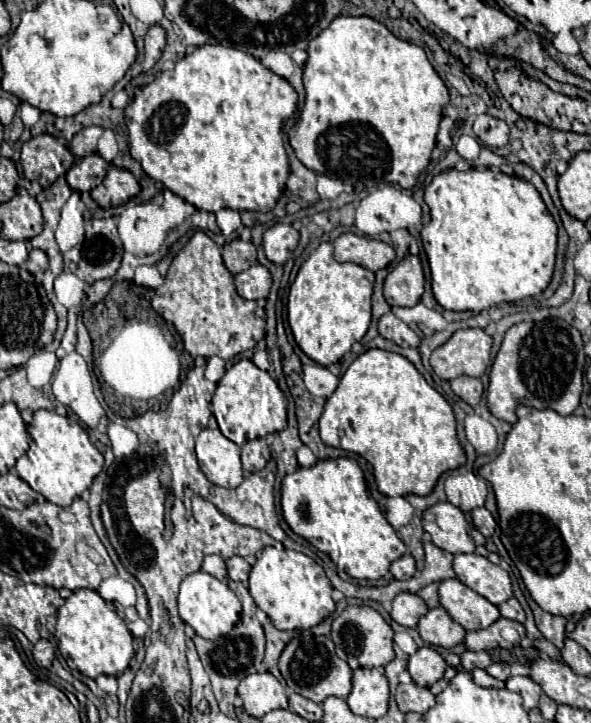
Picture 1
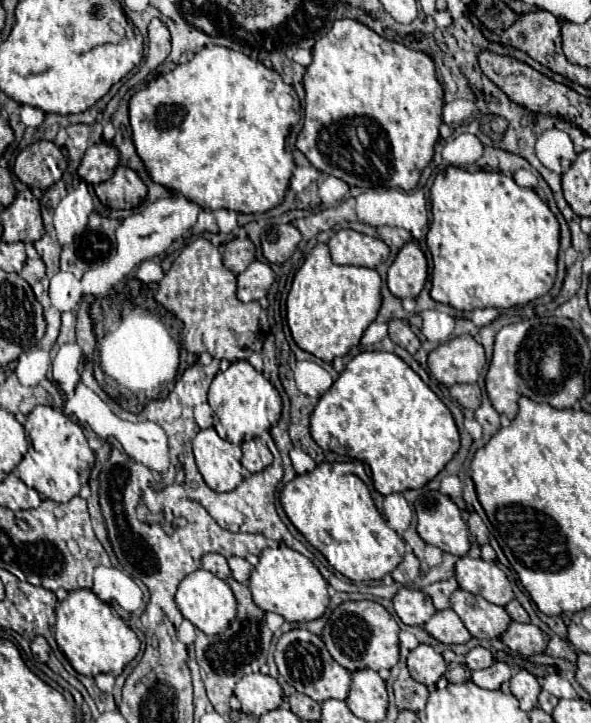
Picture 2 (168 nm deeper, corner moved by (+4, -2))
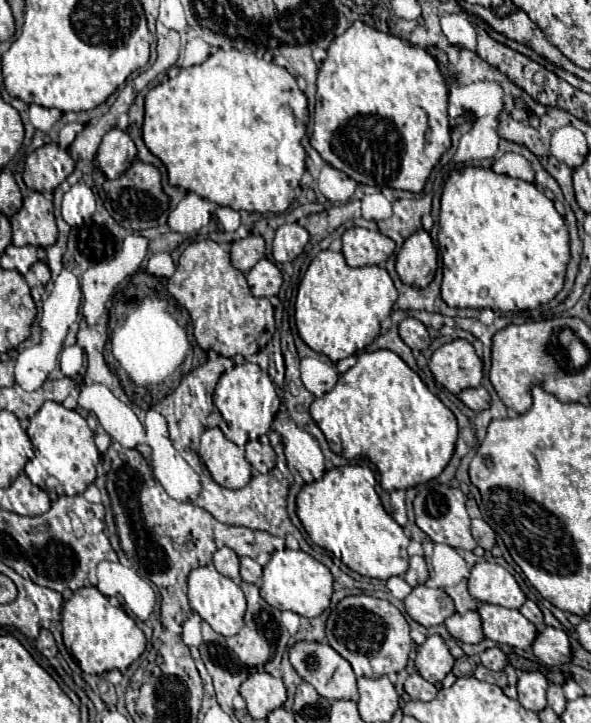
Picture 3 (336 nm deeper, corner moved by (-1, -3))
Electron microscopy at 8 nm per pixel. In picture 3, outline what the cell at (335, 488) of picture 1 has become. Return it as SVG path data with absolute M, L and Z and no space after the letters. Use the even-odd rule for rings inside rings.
M368 466L333 468L325 472L321 480L305 484L299 490L295 512L317 546L329 550L335 558L343 558L343 564L361 576L387 580L405 574L409 566L409 538L381 506L376 485L374 473Z

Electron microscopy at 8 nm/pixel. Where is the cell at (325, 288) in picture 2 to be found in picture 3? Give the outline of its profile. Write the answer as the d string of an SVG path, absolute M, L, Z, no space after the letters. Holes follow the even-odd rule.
M323 250L315 256L315 260L311 262L311 266L307 268L305 276L299 282L299 292L295 300L295 322L299 336L311 350L325 354L331 362L339 362L341 358L353 356L357 350L363 350L379 336L381 332L379 322L391 314L395 300L397 300L397 290L385 268L381 266L349 268L341 252Z

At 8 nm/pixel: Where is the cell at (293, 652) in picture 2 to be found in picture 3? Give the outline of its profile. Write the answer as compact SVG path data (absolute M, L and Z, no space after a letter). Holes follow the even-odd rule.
M299 640L295 642L291 648L289 648L289 662L291 666L295 668L295 672L307 682L311 684L323 698L329 698L329 700L339 700L339 698L345 698L345 700L359 700L359 694L357 694L357 680L355 680L355 674L351 670L351 664L339 656L329 644L323 644L323 642L309 642L309 640Z

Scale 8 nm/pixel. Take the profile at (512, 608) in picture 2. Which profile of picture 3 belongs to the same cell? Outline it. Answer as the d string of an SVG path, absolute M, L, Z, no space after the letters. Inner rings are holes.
M527 600L527 602L519 608L519 612L521 612L521 614L523 614L531 624L535 624L537 628L543 628L543 626L545 626L545 622L543 622L543 614L541 614L541 610L537 608L535 602Z

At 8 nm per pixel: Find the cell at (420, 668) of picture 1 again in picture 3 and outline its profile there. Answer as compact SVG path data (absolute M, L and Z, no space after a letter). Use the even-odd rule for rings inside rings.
M439 634L429 636L425 640L425 644L419 646L417 658L415 658L417 672L431 684L443 682L443 678L451 672L453 662L455 660L453 660L449 648L445 646L445 642Z

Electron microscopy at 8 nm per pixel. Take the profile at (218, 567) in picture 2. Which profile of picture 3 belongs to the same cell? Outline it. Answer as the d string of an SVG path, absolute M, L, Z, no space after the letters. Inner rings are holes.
M219 548L213 554L213 566L227 578L231 578L233 582L241 582L239 576L239 556L231 550L231 548Z

